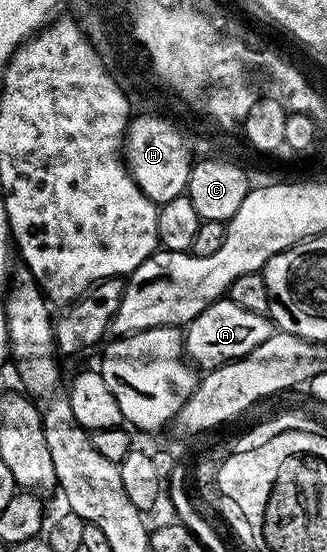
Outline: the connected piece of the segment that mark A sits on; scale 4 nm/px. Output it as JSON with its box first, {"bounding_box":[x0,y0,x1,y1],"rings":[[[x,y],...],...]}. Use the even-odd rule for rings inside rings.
{"bounding_box":[185,300,273,370],"rings":[[[215,300],[193,318],[185,328],[185,352],[192,365],[203,370],[218,368],[221,364],[228,364],[231,360],[239,360],[253,351],[265,338],[269,338],[273,331],[273,324],[264,314],[253,314],[253,310],[244,310],[237,306],[237,302]]]}

